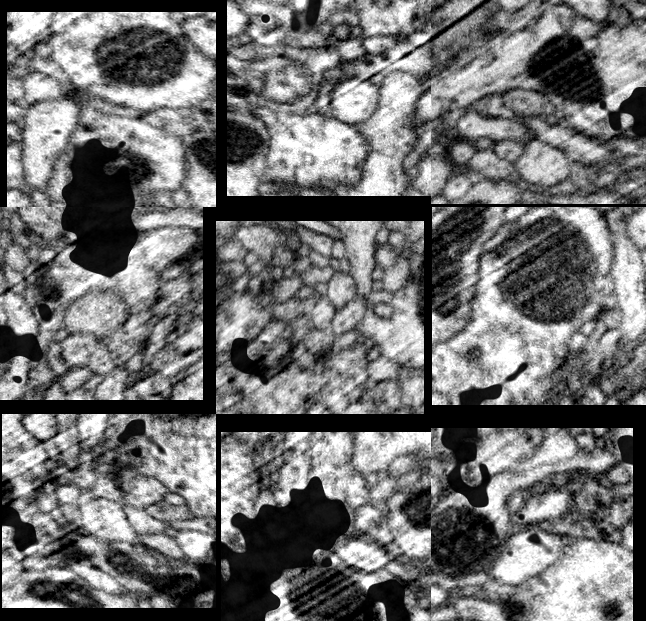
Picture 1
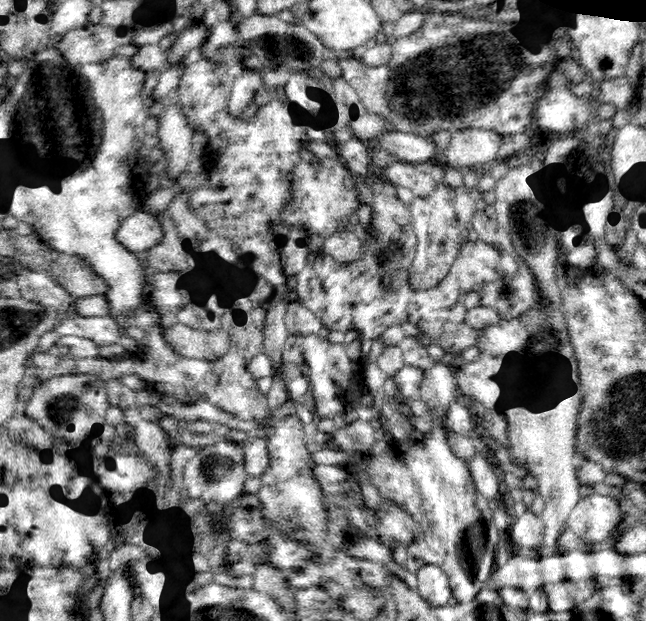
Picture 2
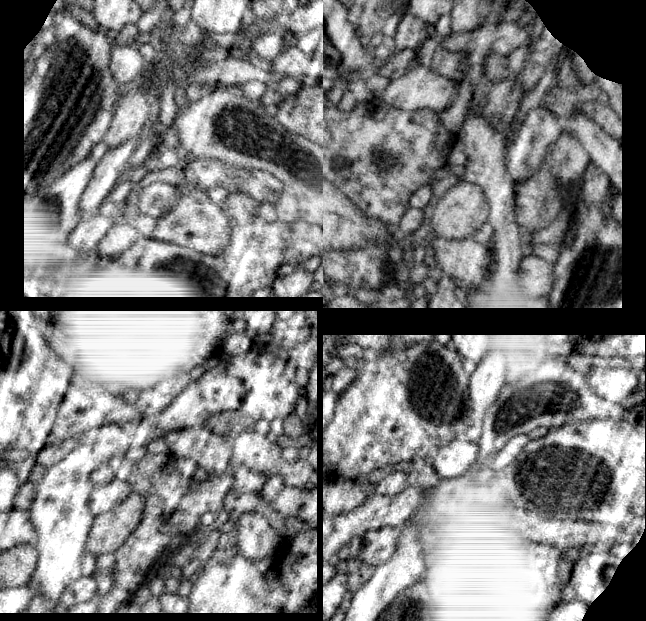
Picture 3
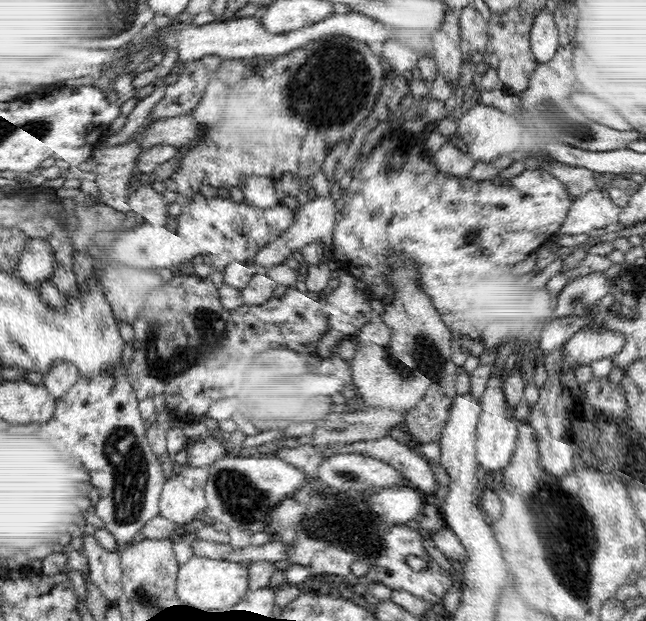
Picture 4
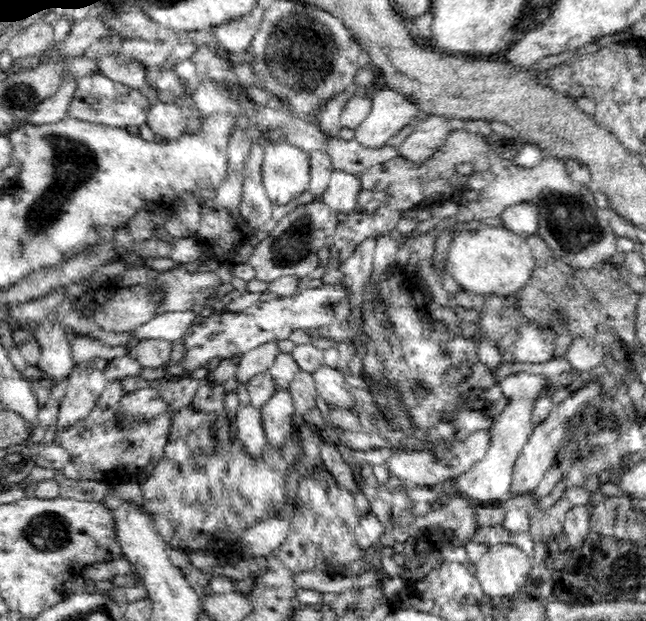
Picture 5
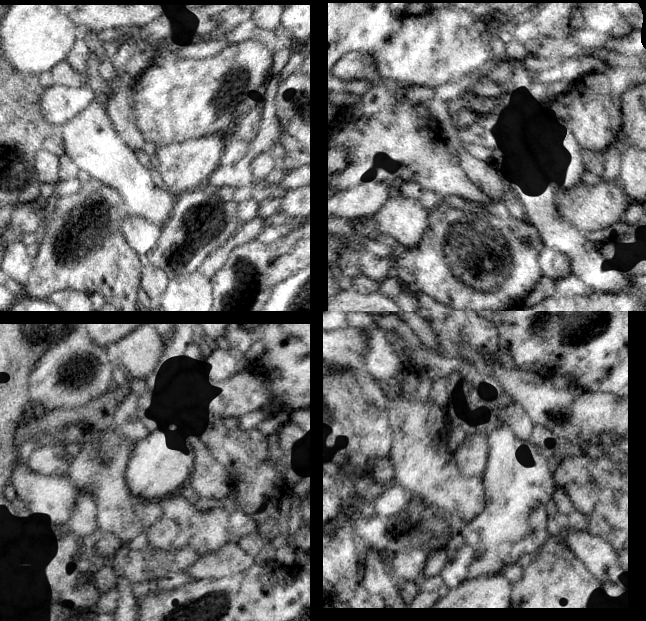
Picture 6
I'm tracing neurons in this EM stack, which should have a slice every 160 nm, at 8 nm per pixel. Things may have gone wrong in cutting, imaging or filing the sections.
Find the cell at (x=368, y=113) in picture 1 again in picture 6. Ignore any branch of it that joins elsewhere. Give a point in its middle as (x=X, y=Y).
(x=161, y=463)

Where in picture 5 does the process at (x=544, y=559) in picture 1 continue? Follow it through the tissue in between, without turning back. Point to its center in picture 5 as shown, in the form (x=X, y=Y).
(x=501, y=570)

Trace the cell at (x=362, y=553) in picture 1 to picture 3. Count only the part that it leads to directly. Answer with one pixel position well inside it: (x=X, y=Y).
(x=130, y=113)

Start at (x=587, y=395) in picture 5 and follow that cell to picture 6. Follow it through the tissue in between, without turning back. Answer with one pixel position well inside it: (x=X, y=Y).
(x=140, y=234)

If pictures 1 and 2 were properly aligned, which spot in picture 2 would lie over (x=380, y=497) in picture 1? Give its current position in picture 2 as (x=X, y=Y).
(x=479, y=211)

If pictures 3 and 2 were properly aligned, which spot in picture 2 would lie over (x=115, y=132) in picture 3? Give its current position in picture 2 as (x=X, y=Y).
(x=482, y=129)

